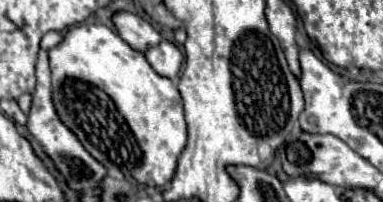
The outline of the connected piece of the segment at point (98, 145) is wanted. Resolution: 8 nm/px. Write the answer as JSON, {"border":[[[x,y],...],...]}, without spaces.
{"border":[[[75,24],[63,34],[63,42],[49,50],[53,104],[59,120],[79,138],[81,146],[107,170],[125,170],[143,184],[167,186],[173,178],[177,158],[187,142],[183,100],[173,80],[157,74],[145,54],[131,48],[105,24]]]}

